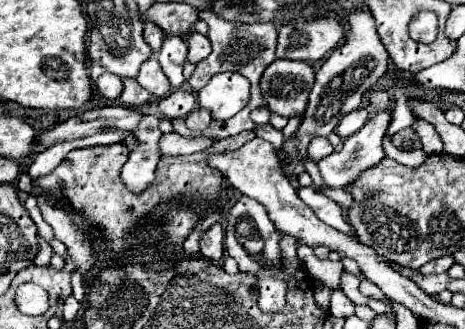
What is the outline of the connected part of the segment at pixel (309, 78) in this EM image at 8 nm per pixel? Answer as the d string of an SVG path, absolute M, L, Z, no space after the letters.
M274 60L262 74L262 98L270 112L280 116L302 116L306 94L314 84L314 68L302 62Z

